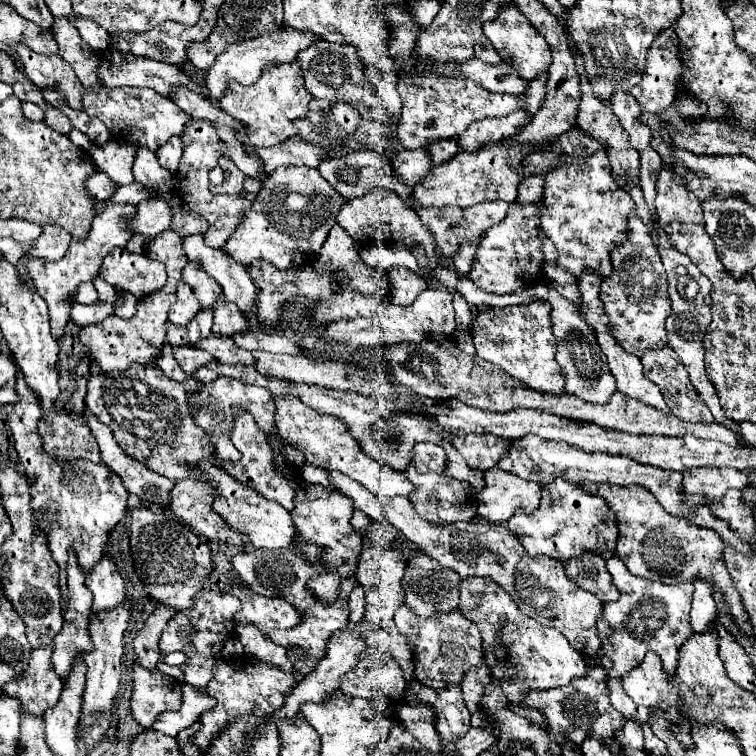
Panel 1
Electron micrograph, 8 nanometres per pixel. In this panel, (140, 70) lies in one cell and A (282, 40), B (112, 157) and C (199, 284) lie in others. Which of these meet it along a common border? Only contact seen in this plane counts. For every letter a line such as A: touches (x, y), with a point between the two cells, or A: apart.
A: touches (209, 93)
B: apart
C: apart

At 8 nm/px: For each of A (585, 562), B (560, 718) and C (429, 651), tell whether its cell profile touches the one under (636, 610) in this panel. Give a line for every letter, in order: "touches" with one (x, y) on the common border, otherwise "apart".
A: touches (612, 582)
B: touches (609, 692)
C: apart

